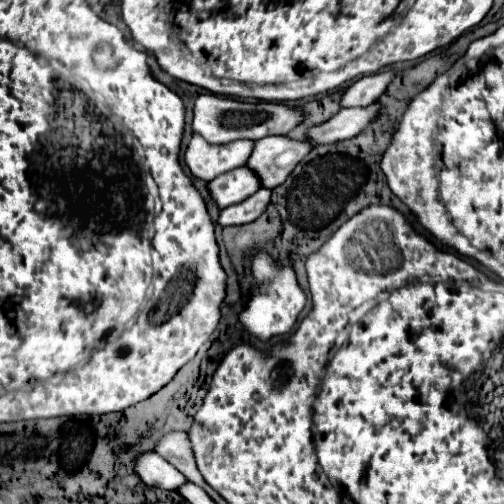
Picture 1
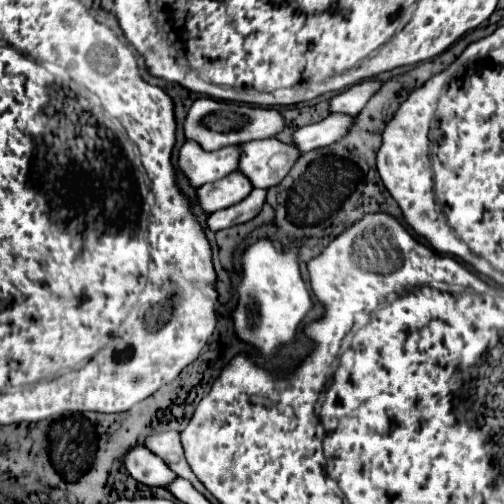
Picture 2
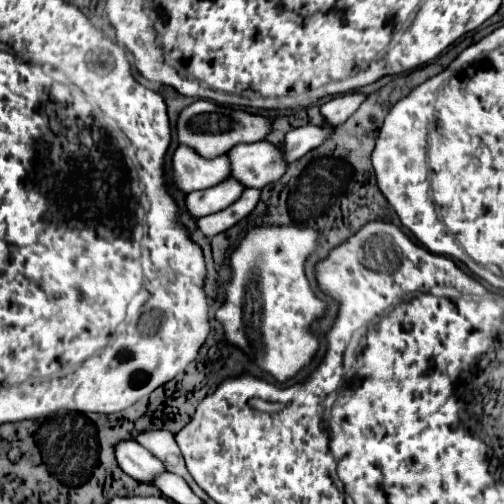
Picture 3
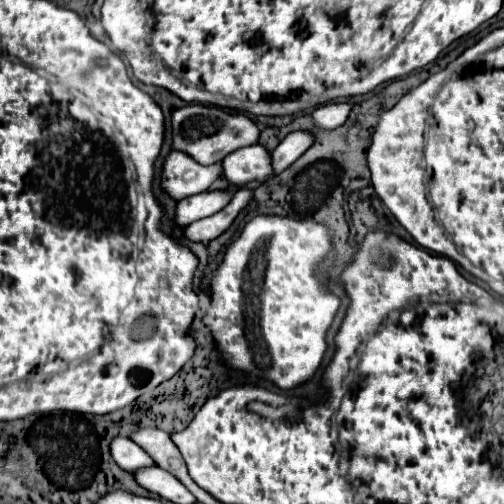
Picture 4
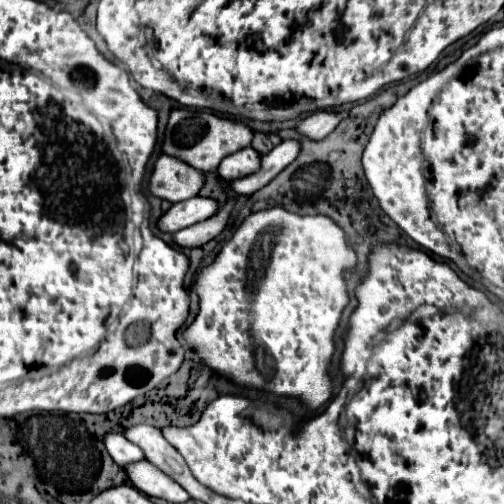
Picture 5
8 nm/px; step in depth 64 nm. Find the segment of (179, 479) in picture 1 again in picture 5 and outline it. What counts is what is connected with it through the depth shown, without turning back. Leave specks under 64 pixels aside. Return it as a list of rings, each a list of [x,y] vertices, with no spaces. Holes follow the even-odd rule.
[[[110,432],[108,436],[104,436],[104,446],[108,448],[108,454],[116,460],[116,464],[126,466],[130,462],[138,462],[144,460],[142,450],[136,444],[130,444],[122,434],[118,432]]]

